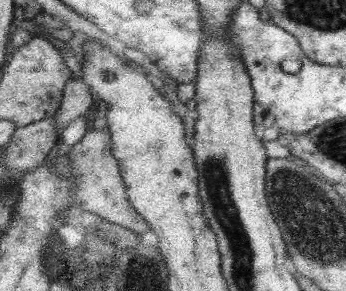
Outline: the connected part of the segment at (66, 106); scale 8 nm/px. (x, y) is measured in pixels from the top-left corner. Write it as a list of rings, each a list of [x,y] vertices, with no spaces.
[[[72,78],[68,81],[65,88],[64,100],[57,114],[54,116],[59,122],[58,132],[66,128],[72,120],[78,116],[83,116],[88,112],[92,103],[97,101],[93,96],[90,86],[82,78]]]

